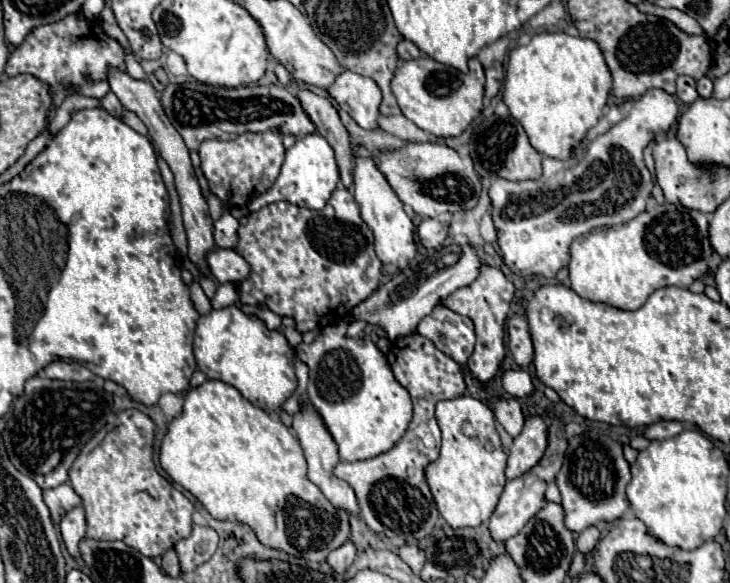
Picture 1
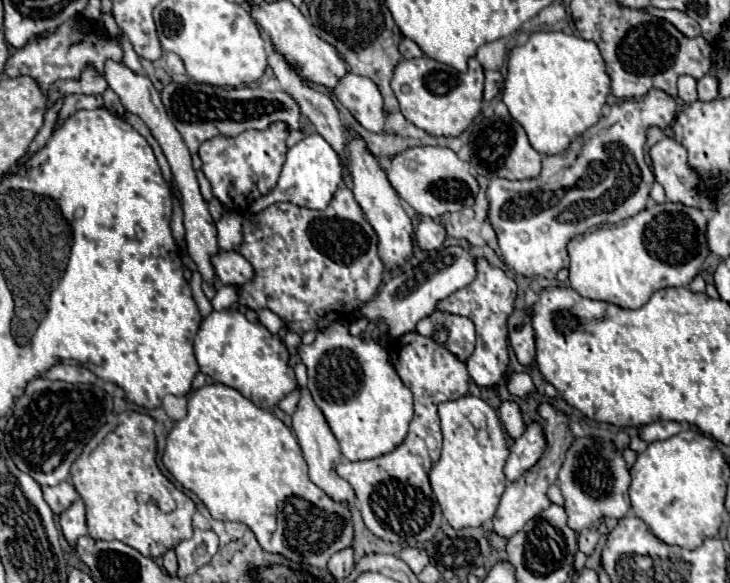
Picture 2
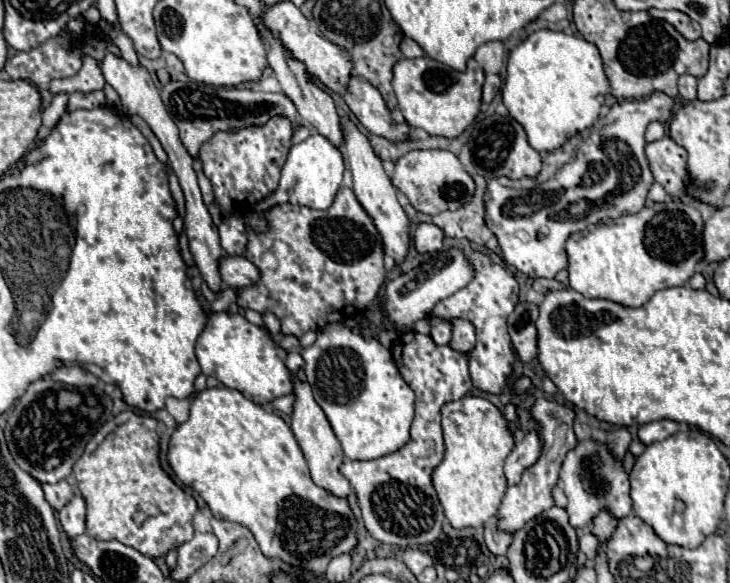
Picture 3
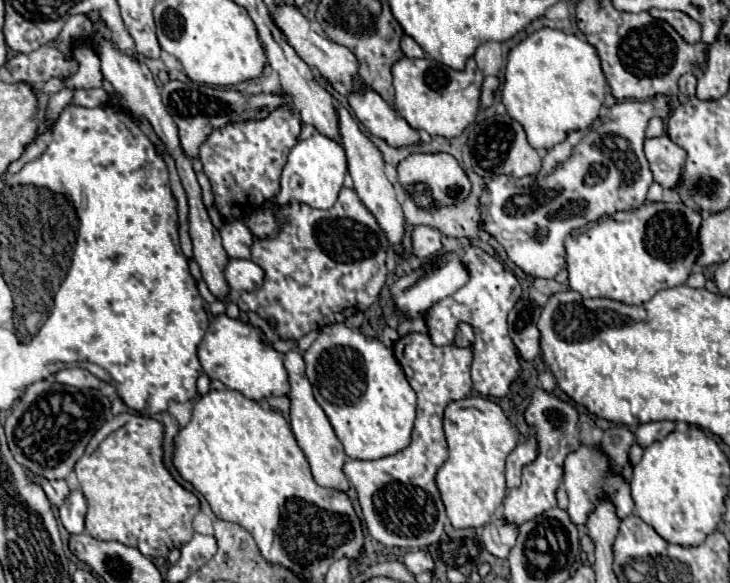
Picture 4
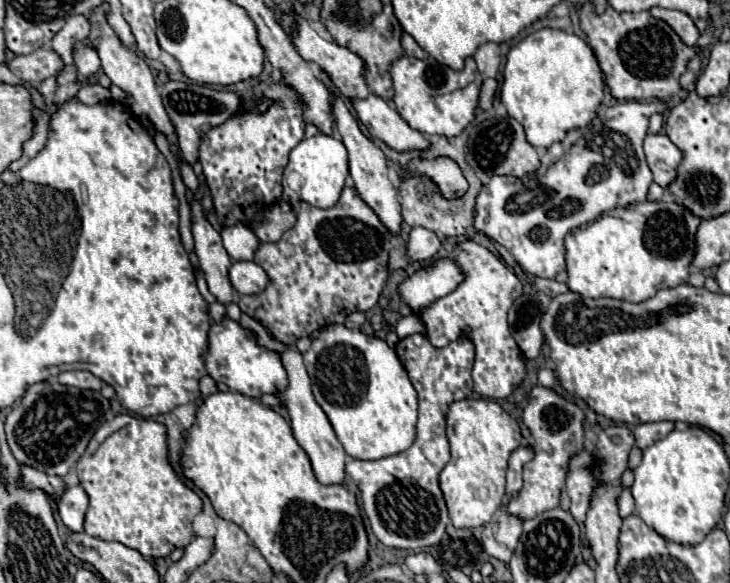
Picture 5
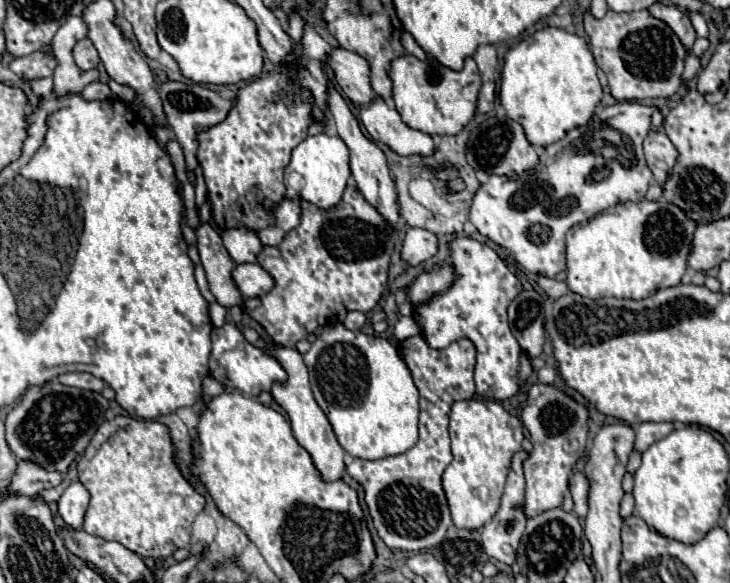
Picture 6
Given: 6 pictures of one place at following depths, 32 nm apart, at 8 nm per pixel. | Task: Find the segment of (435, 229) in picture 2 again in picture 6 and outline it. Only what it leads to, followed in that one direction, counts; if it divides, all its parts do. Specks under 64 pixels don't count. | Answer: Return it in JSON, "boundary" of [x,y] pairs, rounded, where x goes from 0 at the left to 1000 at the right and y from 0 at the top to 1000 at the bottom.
{"boundary":[[[562,391],[551,422],[551,443],[567,456],[586,443],[592,443],[600,432],[600,408],[597,401],[581,395],[581,391]]]}

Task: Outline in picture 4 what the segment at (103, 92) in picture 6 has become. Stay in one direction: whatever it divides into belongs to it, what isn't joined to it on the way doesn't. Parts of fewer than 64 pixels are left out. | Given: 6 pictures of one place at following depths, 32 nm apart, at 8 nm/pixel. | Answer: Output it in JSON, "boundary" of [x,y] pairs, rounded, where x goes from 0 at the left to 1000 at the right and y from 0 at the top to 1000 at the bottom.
{"boundary":[[[126,151],[126,154],[104,154],[99,165],[99,178],[110,178],[115,185],[129,185],[140,182],[148,172],[148,161],[140,151]]]}

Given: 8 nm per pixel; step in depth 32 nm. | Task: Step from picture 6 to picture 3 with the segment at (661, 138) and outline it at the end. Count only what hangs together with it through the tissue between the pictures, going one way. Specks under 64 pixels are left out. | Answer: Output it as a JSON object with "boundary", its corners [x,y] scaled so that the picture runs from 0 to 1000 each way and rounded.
{"boundary":[[[918,233],[899,240],[885,250],[885,268],[890,278],[890,292],[896,309],[910,319],[910,326],[926,340],[942,340],[942,292],[940,292],[940,257],[929,250]]]}

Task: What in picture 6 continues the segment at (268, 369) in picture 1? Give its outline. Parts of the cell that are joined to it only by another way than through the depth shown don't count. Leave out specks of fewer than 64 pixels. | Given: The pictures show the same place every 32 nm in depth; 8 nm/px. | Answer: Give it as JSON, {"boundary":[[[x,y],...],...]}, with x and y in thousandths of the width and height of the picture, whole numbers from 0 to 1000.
{"boundary":[[[307,552],[307,559],[301,563],[290,563],[290,600],[288,600],[288,614],[285,614],[285,631],[288,631],[288,645],[293,652],[299,652],[307,662],[315,662],[337,679],[353,679],[356,672],[370,672],[373,659],[392,652],[392,638],[384,628],[384,621],[364,607],[364,600],[345,593],[334,573],[329,569],[329,563],[318,552]]]}

